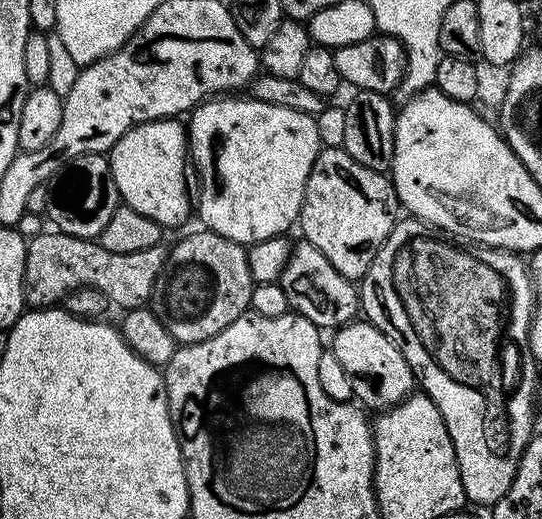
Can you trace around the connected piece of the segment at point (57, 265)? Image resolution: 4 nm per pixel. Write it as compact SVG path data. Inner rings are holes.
M56 229L47 231L32 236L27 243L26 304L37 309L51 307L60 304L73 291L85 287L105 293L110 302L117 307L121 306L121 309L144 307L152 300L167 267L164 246L143 249L143 253L110 253L108 249L103 249L100 241L65 235Z

